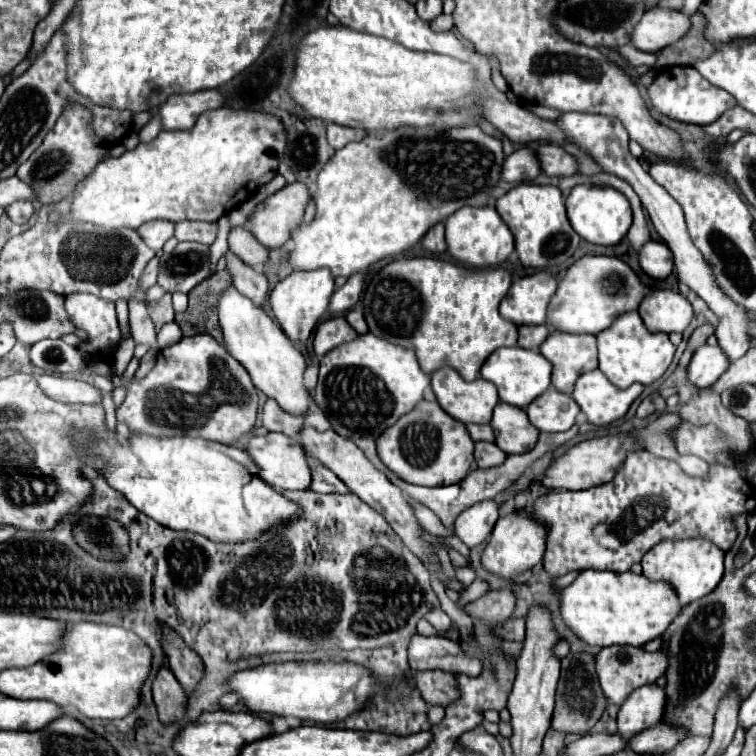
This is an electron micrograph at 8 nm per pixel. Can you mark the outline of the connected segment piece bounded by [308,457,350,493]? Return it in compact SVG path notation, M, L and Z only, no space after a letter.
M308 457L308 465L312 469L312 491L316 491L316 493L350 493L350 487L344 485L328 467L320 465L312 457Z

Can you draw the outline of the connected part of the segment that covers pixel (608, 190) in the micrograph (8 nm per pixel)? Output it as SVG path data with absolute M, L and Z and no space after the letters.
M576 185L566 199L566 211L572 229L588 243L602 247L618 245L632 225L632 209L628 205L628 199L622 193L616 193L616 189L612 187Z

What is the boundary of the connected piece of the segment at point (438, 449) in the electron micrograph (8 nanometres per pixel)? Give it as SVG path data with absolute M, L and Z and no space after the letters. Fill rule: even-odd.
M420 401L410 413L400 417L376 439L376 445L378 457L390 471L408 483L426 487L454 485L462 481L474 461L474 441L468 435L466 425L450 417L438 403L430 401Z

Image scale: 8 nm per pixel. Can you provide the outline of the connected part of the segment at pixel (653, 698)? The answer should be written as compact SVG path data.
M656 683L636 689L618 713L618 733L626 739L650 729L662 721L666 707L666 691Z

